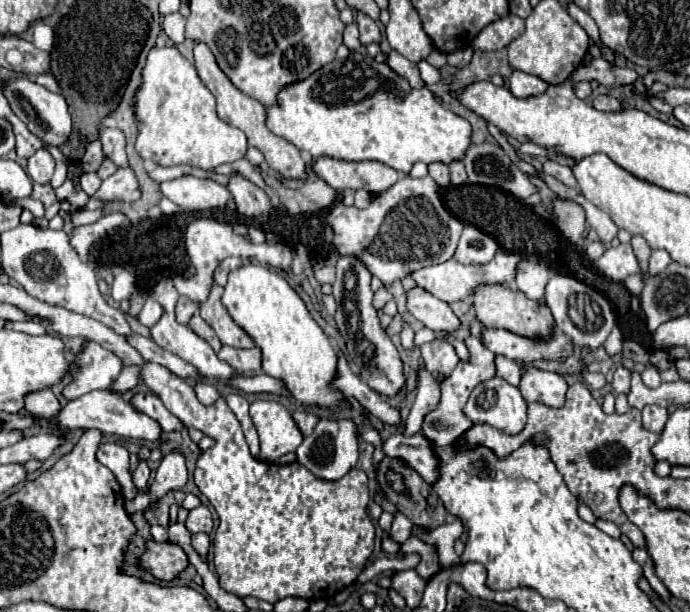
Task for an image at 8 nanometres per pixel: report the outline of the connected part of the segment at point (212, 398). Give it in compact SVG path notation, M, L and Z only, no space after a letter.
M198 384L194 390L196 390L198 400L200 400L202 404L206 404L206 406L208 406L208 404L214 404L214 402L218 400L218 396L220 396L218 390L216 390L212 384Z

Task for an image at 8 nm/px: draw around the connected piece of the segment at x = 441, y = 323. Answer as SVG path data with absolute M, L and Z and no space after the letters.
M414 288L406 296L408 296L408 310L412 312L412 316L420 320L426 328L434 330L436 336L452 334L454 330L458 330L460 320L444 300L432 296L424 288Z

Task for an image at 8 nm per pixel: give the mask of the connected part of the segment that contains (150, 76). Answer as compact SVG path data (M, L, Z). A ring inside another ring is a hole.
M152 48L142 78L142 88L136 94L136 116L140 120L136 152L144 160L154 160L160 166L190 164L202 170L214 170L220 164L230 164L246 156L248 140L244 132L218 118L212 92L202 84L194 64L178 48Z

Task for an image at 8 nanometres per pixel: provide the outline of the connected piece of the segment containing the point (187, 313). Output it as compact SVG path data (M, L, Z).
M182 296L178 302L176 302L176 320L184 326L188 326L188 320L198 312L198 304L194 304L192 300L188 300L186 296Z

